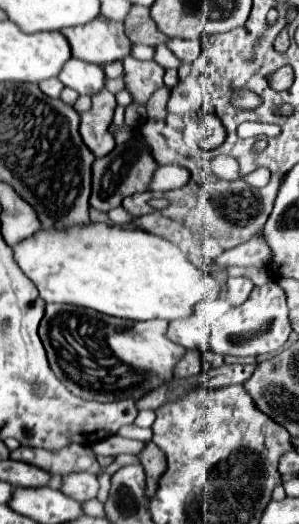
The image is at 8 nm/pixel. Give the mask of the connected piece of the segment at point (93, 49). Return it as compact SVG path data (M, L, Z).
M97 17L81 27L63 29L63 35L71 45L75 59L95 63L99 67L113 61L123 61L133 47L123 25L117 21L107 21L107 17Z

